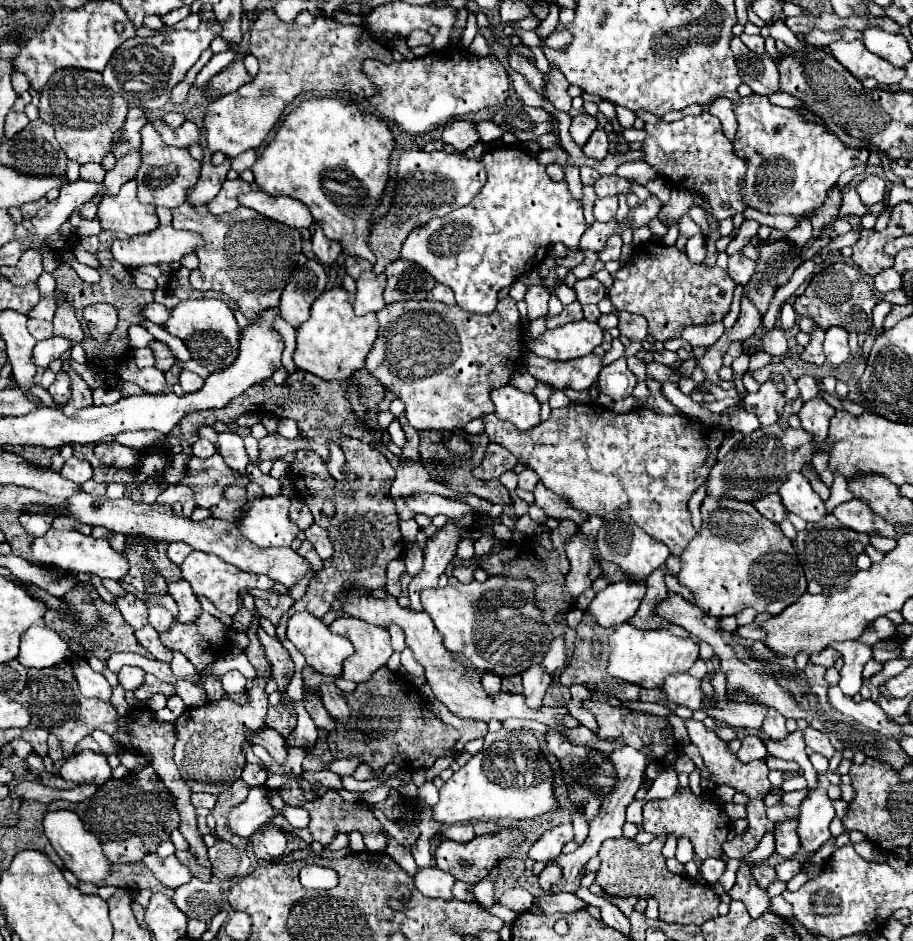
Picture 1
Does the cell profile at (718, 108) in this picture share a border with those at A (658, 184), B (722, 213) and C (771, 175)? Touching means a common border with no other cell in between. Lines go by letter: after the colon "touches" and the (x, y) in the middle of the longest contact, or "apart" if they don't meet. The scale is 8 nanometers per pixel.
A: apart
B: touches (721, 126)
C: touches (737, 122)

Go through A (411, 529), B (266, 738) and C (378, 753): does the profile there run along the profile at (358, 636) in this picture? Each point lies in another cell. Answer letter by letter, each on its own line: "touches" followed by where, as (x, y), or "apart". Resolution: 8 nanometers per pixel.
A: apart
B: apart
C: touches (372, 675)

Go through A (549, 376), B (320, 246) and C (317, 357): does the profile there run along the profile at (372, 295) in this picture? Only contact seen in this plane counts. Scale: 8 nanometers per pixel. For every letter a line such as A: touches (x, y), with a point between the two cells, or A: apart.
A: apart
B: apart
C: touches (354, 311)

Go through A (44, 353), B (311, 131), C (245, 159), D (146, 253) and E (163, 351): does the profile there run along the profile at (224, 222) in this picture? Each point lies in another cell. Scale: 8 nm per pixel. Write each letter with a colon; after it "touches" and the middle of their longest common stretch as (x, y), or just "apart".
A: apart
B: touches (268, 217)
C: apart
D: touches (190, 230)
E: apart

